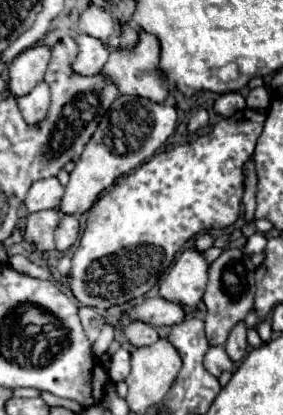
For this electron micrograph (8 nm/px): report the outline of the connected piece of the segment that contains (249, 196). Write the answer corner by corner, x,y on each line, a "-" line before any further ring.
246,164
246,192
244,192
244,218
250,224
254,220
254,210
256,210
256,172
254,164

